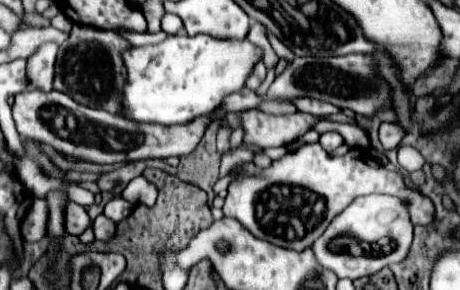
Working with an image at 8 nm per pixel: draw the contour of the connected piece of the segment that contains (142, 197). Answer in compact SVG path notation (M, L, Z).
M135 177L135 179L129 181L129 185L123 189L121 197L127 199L127 201L131 201L131 203L153 205L155 199L157 199L157 189L155 189L155 185L151 185L145 177Z

